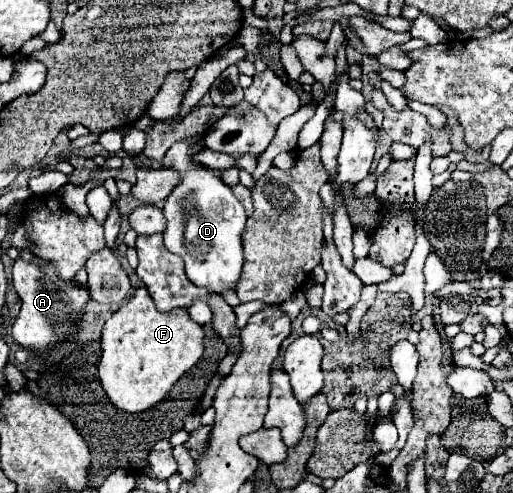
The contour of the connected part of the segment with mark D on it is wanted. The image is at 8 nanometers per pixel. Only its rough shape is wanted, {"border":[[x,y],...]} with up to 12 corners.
{"border":[[200,137],[162,159],[182,183],[164,203],[164,245],[194,285],[222,295],[242,273],[246,213]]}

